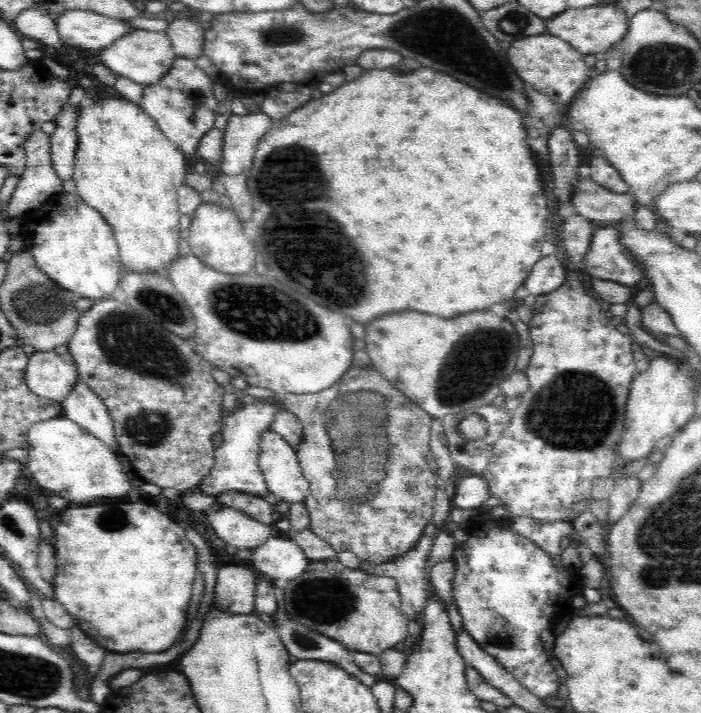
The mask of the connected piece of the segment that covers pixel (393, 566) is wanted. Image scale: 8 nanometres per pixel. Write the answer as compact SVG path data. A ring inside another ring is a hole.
M427 528L412 550L374 568L374 575L396 580L403 614L408 621L423 616L429 582L428 557L438 534L438 529Z

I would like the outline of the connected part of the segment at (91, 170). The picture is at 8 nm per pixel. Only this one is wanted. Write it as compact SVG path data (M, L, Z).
M103 98L92 106L82 105L77 112L75 131L77 149L73 180L77 195L90 209L104 217L114 231L121 263L126 271L143 274L164 274L165 268L180 257L179 244L183 233L180 230L180 212L176 189L186 178L186 155L160 130L140 104L120 98Z

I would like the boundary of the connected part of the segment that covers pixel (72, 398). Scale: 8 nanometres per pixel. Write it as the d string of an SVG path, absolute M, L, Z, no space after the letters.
M76 381L74 388L60 403L62 416L77 422L88 433L119 453L119 446L114 434L114 421L107 406L84 381Z

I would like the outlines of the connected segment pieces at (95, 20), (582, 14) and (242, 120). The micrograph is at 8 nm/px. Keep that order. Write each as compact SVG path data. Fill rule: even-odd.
M66 10L64 15L60 16L56 27L58 27L58 35L64 44L76 46L82 53L92 55L93 52L104 50L108 48L112 42L120 40L122 36L128 36L134 27L129 26L128 23L116 18L104 17L102 14L92 13L91 10Z
M597 5L584 9L571 9L546 20L546 28L549 34L563 38L582 54L600 56L628 34L629 20L624 11L618 5Z
M262 112L244 116L232 114L227 120L223 138L221 170L225 175L249 173L257 144L272 128L273 121Z

